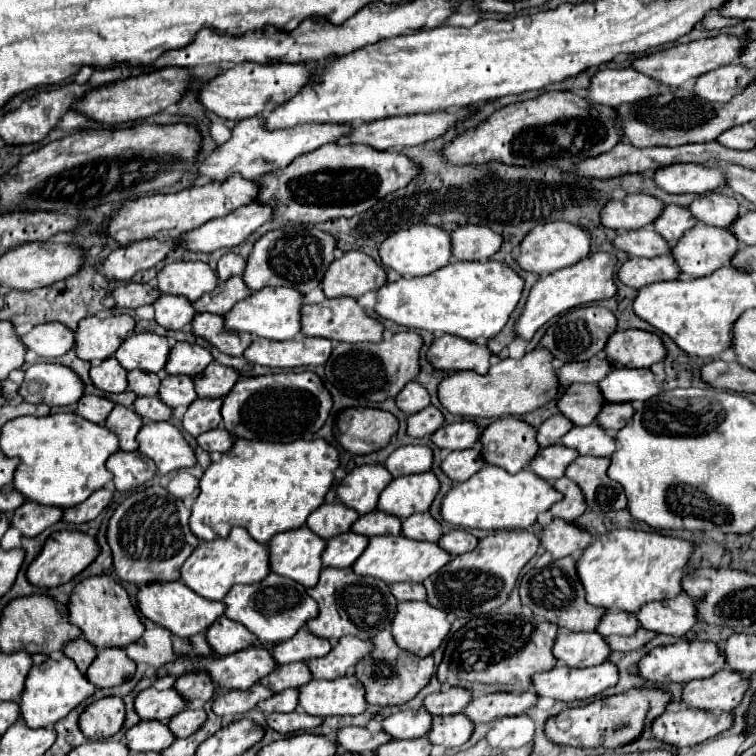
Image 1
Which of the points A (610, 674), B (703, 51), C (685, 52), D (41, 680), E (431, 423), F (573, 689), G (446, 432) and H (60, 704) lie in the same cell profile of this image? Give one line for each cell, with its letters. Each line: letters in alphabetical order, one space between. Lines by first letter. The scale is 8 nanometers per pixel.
A F
B C
D H
E
G

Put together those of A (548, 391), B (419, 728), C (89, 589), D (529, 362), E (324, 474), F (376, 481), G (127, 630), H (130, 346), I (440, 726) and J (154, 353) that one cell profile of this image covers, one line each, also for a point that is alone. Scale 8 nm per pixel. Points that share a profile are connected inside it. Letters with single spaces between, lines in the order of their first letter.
A D
B
C G
E
F
H J
I

